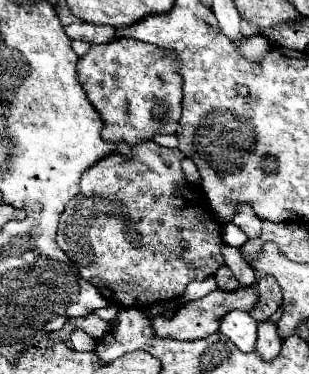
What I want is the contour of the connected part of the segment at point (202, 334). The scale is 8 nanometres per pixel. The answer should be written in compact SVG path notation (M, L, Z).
M240 286L232 292L212 290L204 298L180 306L172 318L164 318L164 316L152 318L152 330L156 336L164 336L164 338L172 338L172 340L200 340L200 338L206 338L206 336L218 332L218 322L226 312L230 312L230 310L250 312L258 304L258 296L260 294L258 294L256 286L248 286L248 288Z

